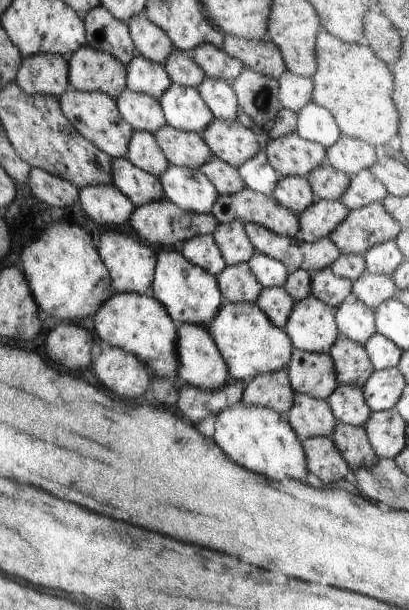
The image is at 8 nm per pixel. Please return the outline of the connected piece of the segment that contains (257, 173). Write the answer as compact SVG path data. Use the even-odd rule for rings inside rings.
M264 149L242 162L237 170L245 187L264 195L271 194L280 179L279 173L270 165Z

